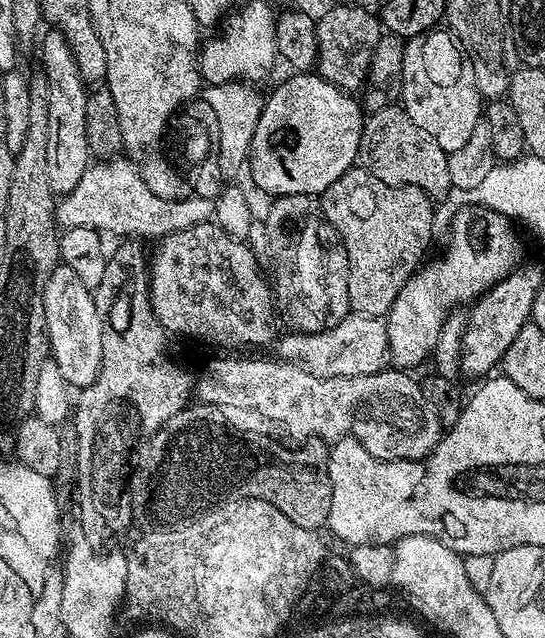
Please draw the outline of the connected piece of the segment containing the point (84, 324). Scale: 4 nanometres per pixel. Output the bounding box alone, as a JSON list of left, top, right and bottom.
[42,263,104,389]

